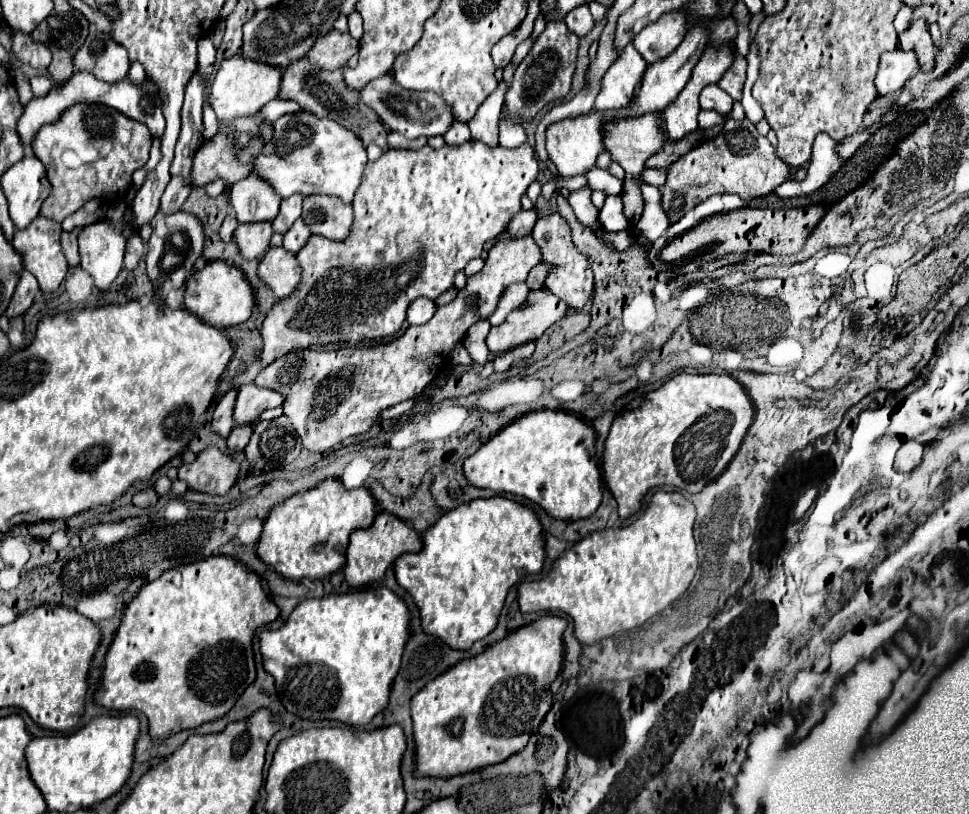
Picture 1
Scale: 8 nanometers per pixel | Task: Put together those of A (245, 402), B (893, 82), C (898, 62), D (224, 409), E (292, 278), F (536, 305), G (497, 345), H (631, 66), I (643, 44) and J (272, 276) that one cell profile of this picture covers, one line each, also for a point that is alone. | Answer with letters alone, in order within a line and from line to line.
A
B C
D
E J
F G
H
I

